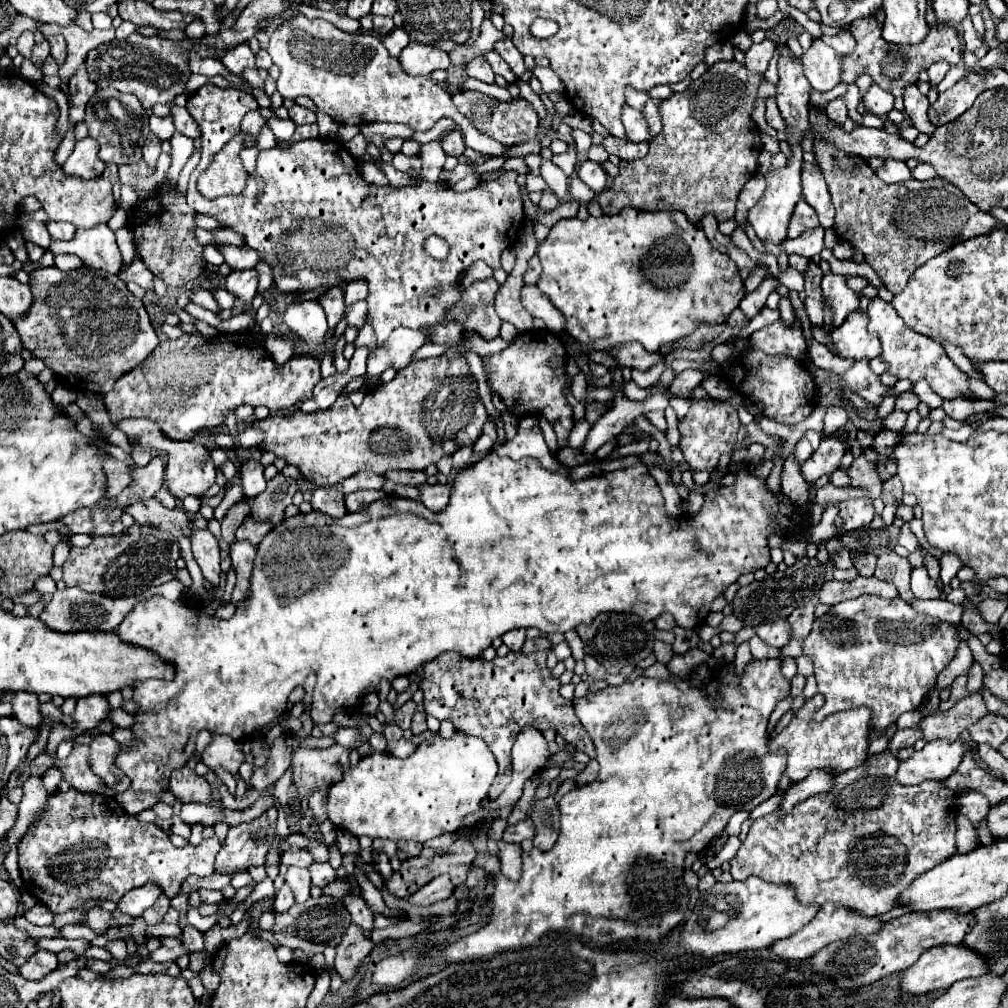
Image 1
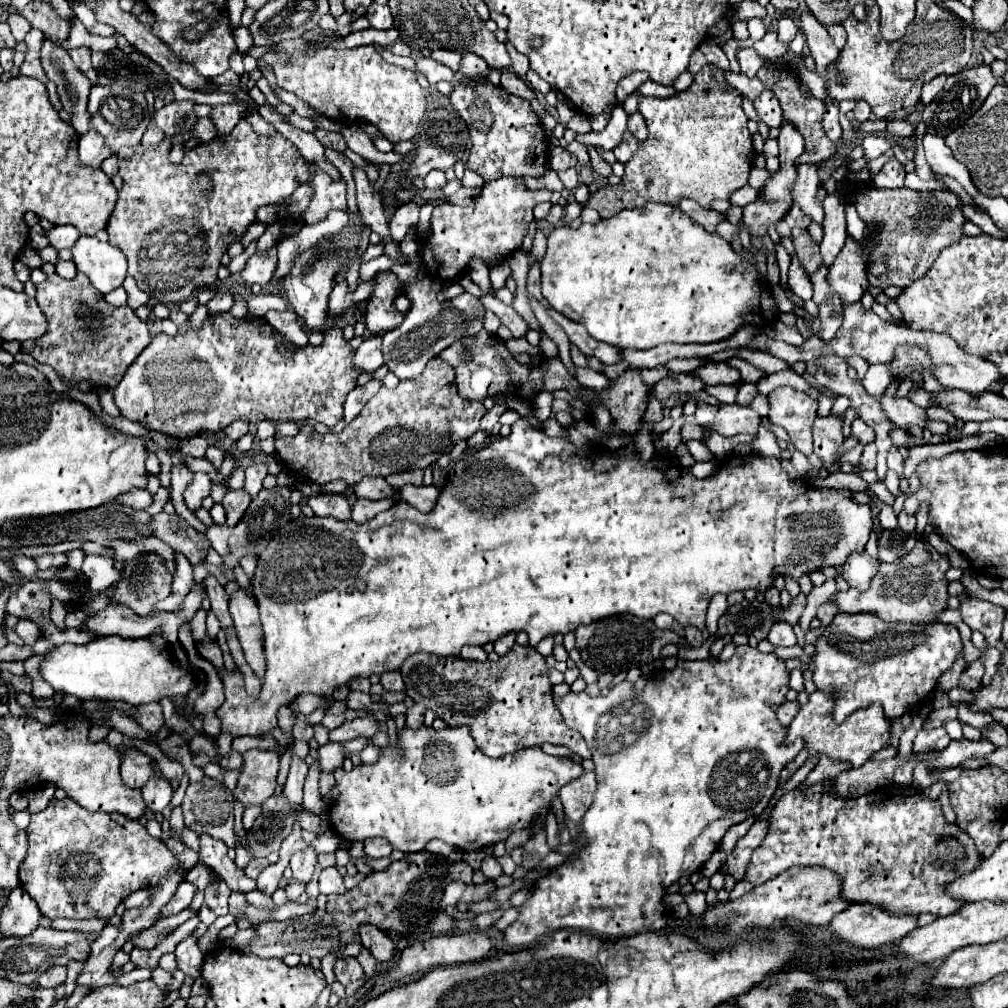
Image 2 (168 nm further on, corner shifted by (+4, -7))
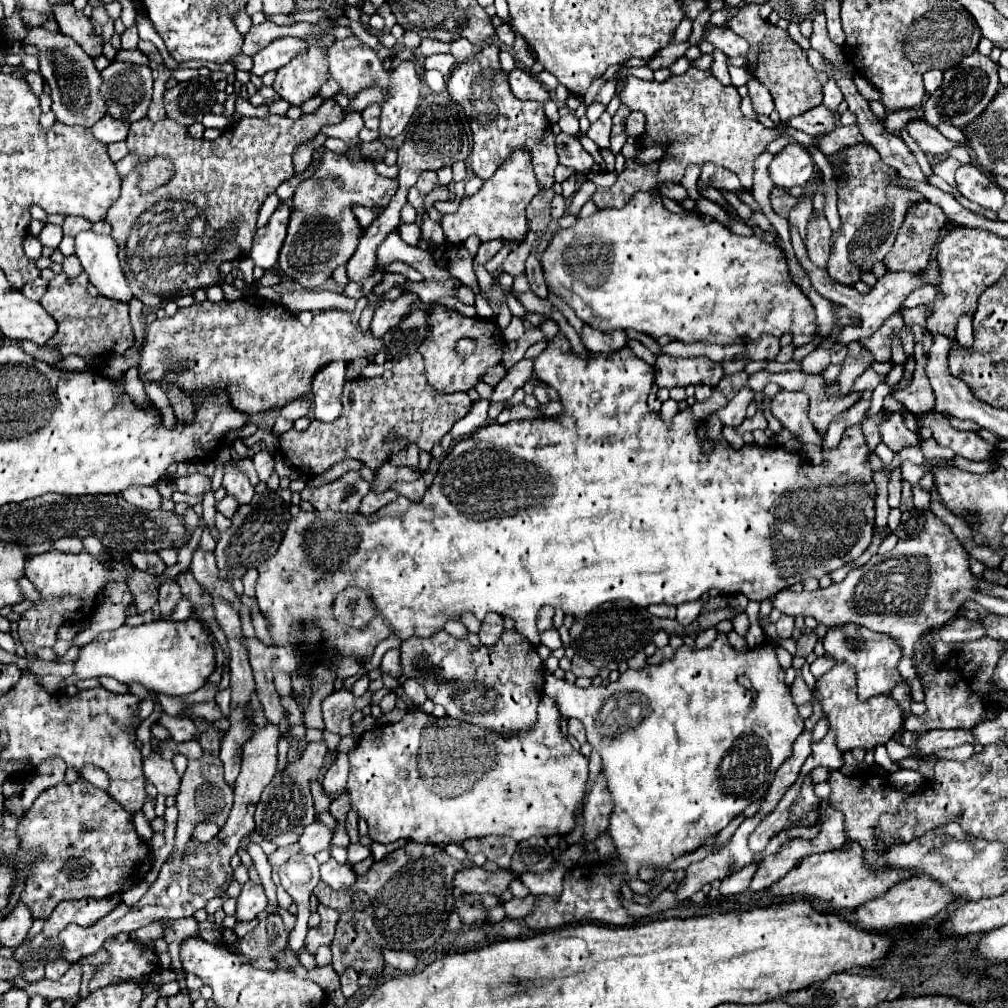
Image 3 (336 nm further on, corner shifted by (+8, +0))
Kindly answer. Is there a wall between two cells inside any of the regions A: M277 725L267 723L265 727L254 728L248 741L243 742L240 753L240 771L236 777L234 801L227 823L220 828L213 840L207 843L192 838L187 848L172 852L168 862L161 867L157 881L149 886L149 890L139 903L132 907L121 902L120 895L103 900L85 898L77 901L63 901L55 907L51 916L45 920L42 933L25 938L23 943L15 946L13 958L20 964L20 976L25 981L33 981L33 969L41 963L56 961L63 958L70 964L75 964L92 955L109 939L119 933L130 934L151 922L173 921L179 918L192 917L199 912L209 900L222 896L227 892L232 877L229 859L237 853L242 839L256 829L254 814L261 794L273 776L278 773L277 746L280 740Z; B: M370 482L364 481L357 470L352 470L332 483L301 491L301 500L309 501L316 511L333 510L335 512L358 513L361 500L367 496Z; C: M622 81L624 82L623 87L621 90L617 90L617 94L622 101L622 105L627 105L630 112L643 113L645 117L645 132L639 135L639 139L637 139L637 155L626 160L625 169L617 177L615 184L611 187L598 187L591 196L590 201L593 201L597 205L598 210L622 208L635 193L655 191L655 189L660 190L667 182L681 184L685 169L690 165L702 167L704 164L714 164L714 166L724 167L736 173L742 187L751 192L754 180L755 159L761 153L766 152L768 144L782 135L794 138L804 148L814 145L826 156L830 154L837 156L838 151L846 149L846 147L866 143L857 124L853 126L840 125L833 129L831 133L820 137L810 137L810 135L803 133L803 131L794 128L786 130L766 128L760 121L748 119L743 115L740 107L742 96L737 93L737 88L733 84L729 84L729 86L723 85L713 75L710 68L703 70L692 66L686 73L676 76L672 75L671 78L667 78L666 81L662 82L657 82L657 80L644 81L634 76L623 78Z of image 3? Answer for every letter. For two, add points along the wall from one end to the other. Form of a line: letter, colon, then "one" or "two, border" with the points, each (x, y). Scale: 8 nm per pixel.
A: two, border (122, 902), (111, 912), (86, 926), (69, 923), (54, 936), (44, 936), (41, 934)
B: one
C: one

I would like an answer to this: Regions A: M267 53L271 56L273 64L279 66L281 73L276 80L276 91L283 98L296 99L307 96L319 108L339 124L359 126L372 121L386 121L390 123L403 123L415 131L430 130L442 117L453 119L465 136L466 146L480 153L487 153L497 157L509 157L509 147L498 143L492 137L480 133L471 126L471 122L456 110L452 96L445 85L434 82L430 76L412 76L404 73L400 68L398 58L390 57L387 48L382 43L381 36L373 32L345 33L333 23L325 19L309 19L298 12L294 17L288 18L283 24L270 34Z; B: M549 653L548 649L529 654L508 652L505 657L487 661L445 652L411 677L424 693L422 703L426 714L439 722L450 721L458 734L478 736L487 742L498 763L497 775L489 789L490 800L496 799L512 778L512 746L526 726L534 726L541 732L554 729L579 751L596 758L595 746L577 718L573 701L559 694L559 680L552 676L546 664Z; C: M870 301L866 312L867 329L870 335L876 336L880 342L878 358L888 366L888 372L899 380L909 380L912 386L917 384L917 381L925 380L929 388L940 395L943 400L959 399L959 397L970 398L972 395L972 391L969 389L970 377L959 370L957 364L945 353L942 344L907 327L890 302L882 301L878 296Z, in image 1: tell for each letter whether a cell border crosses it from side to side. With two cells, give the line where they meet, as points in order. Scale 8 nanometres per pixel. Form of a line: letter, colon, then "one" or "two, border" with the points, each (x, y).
A: one
B: one
C: one

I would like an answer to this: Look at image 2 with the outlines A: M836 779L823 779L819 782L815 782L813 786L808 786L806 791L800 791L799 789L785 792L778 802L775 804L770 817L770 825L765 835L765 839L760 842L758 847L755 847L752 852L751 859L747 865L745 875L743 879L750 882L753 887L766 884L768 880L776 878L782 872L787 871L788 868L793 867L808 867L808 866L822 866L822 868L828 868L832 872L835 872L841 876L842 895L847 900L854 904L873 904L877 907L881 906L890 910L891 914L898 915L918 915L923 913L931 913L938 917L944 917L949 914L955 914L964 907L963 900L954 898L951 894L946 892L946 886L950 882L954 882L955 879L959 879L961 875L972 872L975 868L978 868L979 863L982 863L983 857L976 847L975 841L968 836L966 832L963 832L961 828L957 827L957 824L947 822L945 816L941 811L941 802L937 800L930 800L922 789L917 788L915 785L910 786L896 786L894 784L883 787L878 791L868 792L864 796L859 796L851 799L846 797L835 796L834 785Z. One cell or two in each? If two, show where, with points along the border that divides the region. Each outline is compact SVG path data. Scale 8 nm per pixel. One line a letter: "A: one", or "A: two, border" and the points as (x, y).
A: one

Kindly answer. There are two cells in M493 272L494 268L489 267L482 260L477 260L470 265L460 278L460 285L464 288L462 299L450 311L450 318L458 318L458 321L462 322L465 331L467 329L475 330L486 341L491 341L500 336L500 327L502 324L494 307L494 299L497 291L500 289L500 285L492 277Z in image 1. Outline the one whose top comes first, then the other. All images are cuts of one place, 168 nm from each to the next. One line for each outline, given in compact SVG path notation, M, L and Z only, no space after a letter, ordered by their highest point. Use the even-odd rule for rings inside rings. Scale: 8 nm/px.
M477 260L466 269L466 272L463 272L460 278L460 285L462 288L470 287L475 281L493 276L493 272L494 268L489 267L482 260Z
M492 276L475 281L464 288L461 301L450 311L450 318L458 318L465 331L475 330L486 341L499 337L502 321L494 307L499 289L499 282Z

